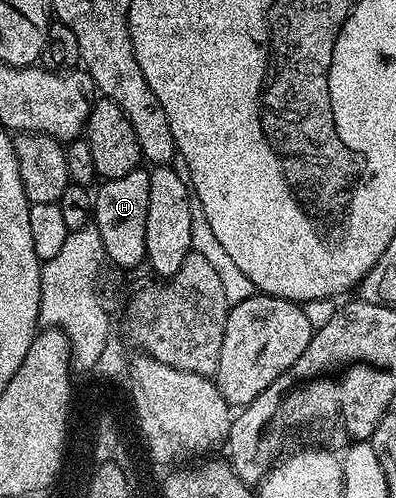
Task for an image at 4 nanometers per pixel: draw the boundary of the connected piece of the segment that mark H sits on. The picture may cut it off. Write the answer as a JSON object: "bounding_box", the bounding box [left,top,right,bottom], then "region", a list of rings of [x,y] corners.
{"bounding_box":[92,167,150,270],"region":[[[139,167],[120,175],[120,179],[103,180],[94,193],[94,216],[92,224],[100,231],[107,258],[119,270],[142,265],[146,259],[144,227],[148,223],[148,179],[150,169]]]}

